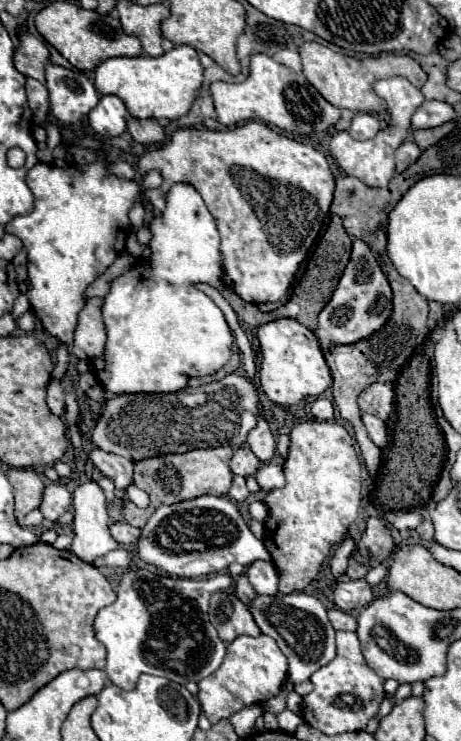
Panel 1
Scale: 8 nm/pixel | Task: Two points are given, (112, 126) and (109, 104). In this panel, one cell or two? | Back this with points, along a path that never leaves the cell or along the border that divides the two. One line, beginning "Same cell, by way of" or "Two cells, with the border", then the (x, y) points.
Same cell, by way of (114, 118)

